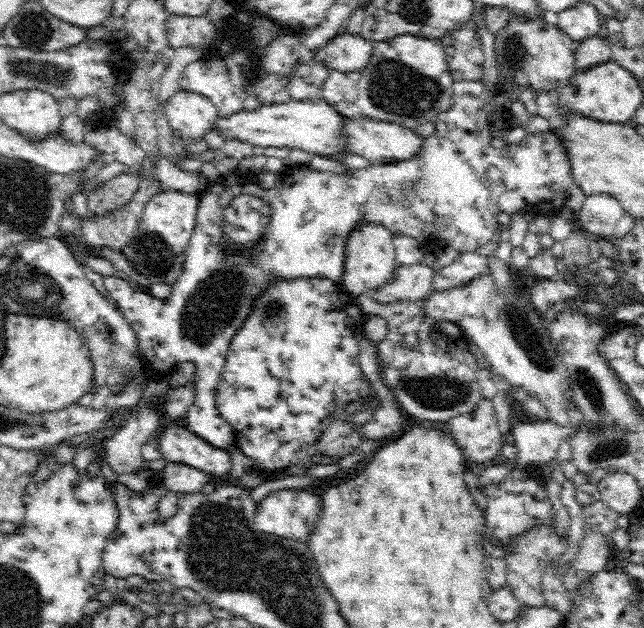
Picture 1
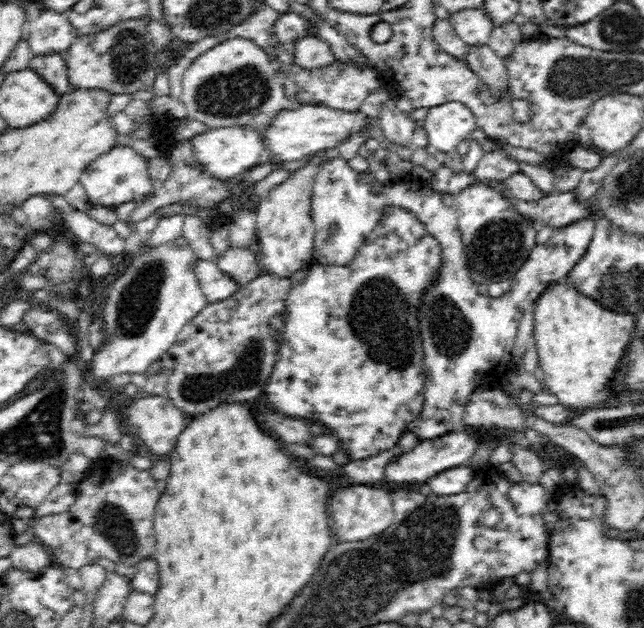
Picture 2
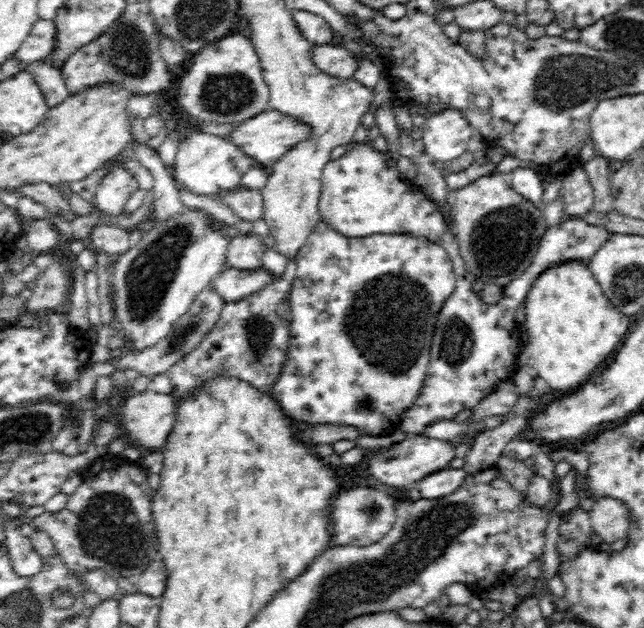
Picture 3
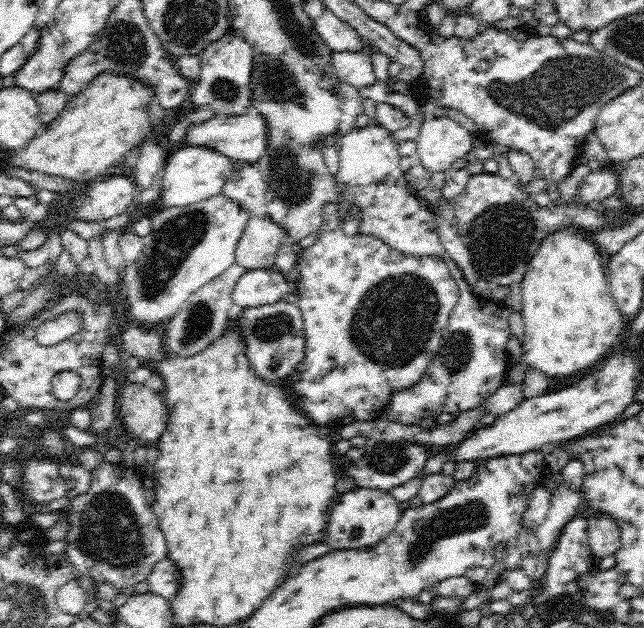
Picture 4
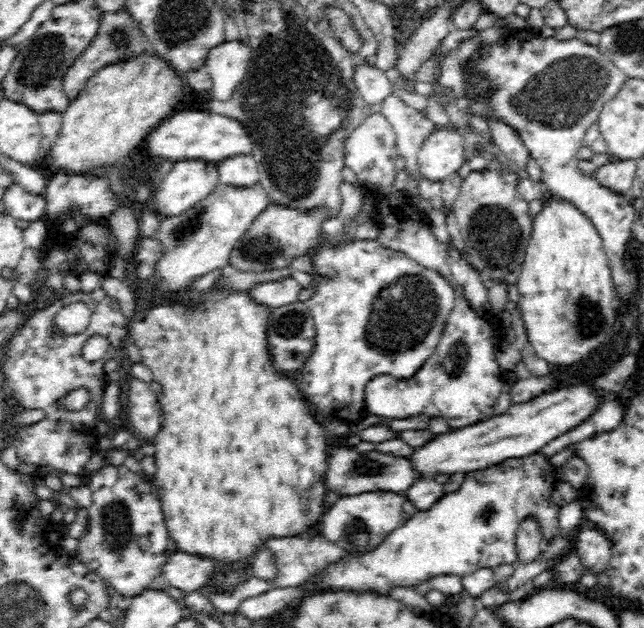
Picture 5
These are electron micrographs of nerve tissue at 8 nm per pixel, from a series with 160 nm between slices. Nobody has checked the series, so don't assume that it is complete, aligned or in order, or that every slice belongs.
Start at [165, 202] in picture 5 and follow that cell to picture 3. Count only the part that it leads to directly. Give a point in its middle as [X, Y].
[206, 162]

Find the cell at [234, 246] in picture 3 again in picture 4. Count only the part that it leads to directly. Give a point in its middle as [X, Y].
[256, 250]

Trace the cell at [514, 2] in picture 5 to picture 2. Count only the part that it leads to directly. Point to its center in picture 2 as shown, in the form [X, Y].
[473, 26]

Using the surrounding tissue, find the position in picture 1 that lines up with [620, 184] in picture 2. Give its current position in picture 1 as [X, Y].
[23, 184]

